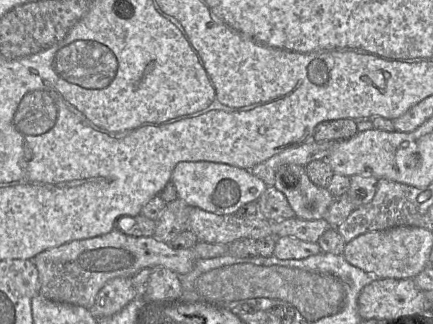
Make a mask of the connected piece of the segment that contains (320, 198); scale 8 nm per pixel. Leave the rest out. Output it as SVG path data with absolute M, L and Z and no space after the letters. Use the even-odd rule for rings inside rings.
M297 164L283 165L277 170L274 187L285 195L295 217L304 220L322 219L334 200L327 188L317 186L310 180L305 166ZM284 173L291 173L295 184L287 186L281 179Z

